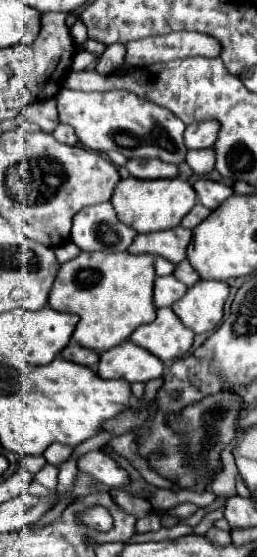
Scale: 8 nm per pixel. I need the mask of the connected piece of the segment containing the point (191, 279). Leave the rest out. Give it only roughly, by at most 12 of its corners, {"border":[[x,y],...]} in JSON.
{"border":[[188,260],[176,266],[174,276],[186,286],[200,280]]}

